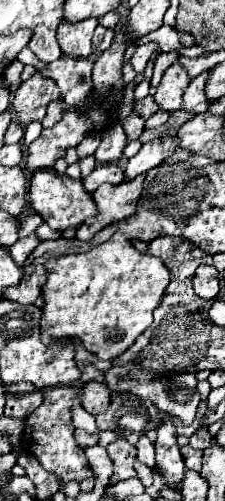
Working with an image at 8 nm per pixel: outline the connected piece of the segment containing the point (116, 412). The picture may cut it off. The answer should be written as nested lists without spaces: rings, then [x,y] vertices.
[[[131,394],[113,396],[105,414],[97,416],[99,430],[113,430],[121,438],[135,444],[139,436],[147,434],[149,430],[159,428],[163,422],[173,422],[178,435],[191,437],[199,428],[200,422],[207,410],[207,400],[201,401],[198,406],[197,418],[193,424],[183,426],[181,420],[175,416],[167,416],[167,412],[159,412],[153,402],[131,398]]]

